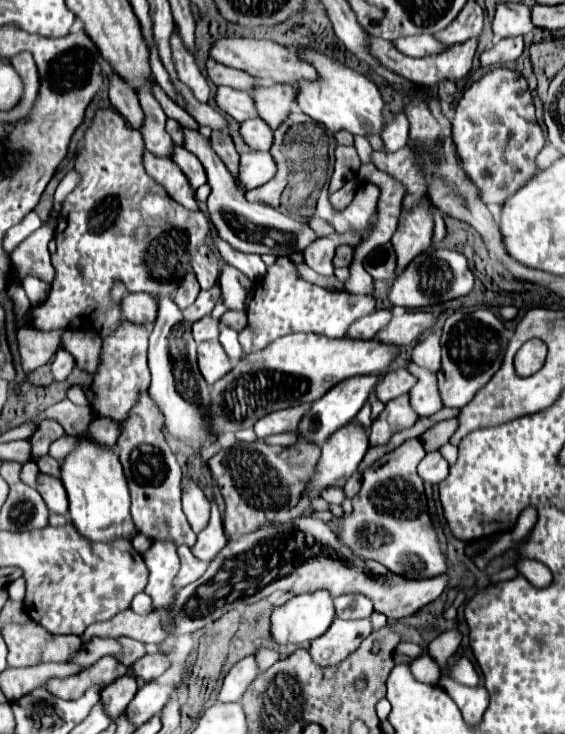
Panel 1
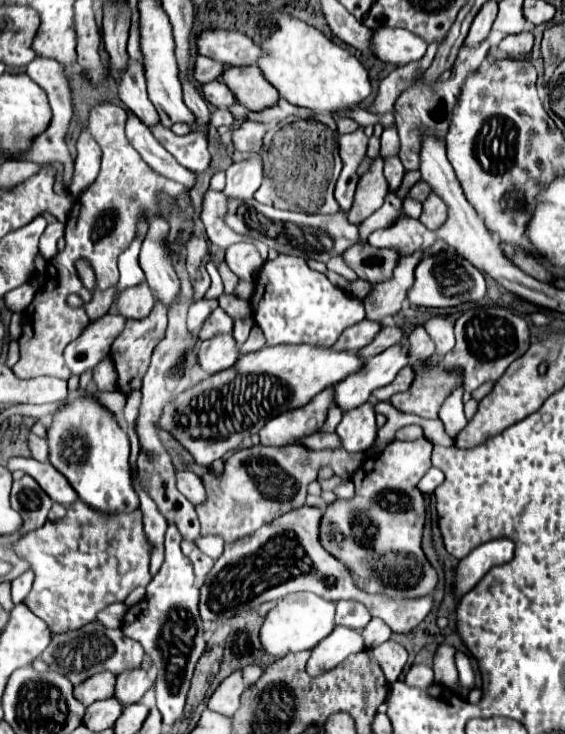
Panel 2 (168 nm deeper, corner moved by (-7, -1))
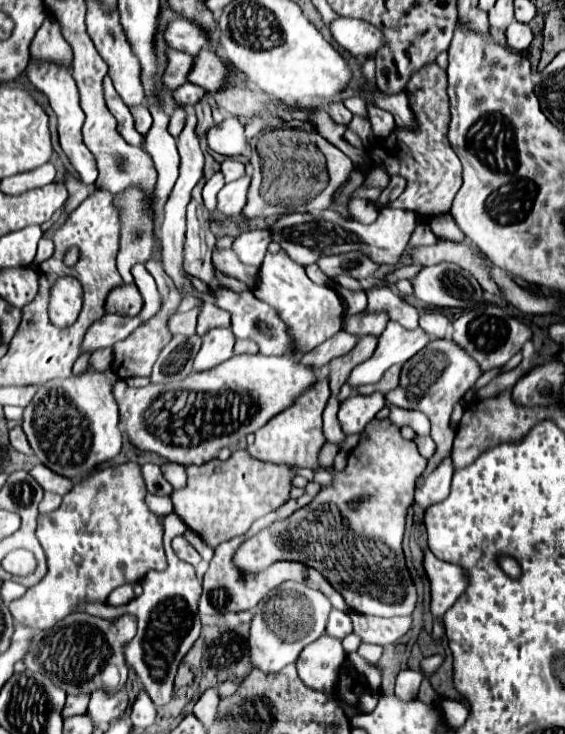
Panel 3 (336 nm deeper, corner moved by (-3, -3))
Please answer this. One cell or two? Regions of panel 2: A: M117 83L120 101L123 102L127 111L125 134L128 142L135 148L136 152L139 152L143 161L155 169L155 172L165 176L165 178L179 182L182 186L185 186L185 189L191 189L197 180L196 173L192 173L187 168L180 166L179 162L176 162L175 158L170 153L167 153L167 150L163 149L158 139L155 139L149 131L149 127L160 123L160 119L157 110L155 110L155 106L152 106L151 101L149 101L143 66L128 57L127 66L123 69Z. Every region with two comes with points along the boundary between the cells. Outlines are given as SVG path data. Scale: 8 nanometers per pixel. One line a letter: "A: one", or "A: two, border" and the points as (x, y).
A: two, border (125, 108), (128, 107), (148, 127)

